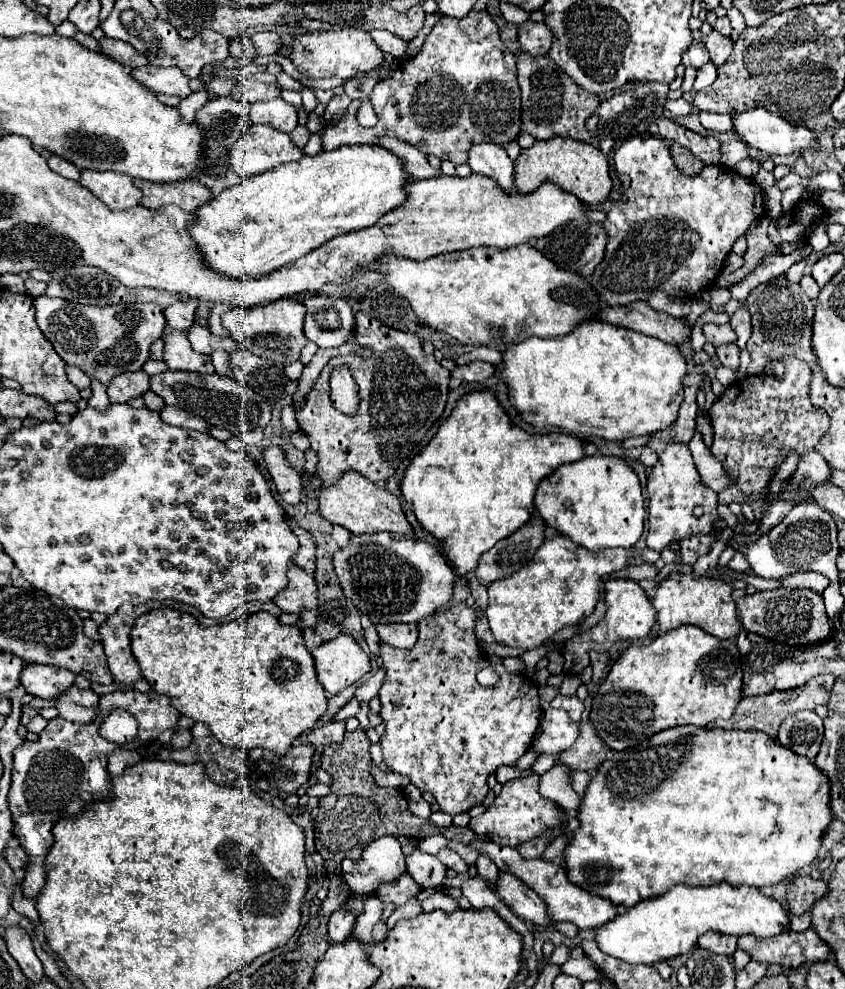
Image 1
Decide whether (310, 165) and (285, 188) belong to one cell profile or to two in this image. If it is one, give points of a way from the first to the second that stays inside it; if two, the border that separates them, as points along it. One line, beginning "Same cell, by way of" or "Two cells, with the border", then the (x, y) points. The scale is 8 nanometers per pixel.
Same cell, by way of (299, 180)

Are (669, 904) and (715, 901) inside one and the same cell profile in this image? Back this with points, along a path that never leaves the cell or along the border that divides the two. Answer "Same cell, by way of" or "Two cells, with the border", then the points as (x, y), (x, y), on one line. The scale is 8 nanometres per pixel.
Same cell, by way of (692, 902)

